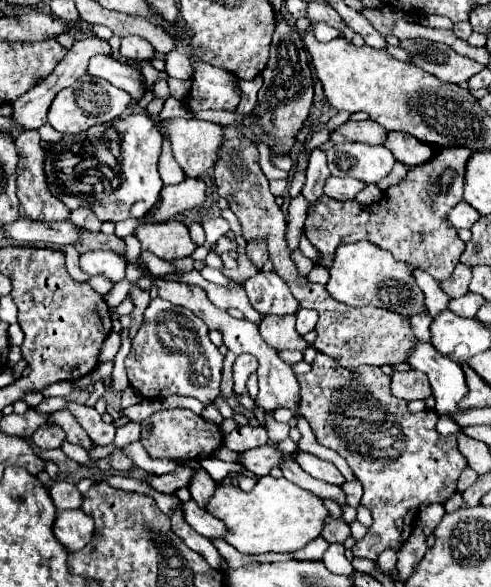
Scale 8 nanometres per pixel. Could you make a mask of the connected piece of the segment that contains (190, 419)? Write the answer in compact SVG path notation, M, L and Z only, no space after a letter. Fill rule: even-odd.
M173 408L173 410L159 410L141 422L141 444L149 452L151 458L171 458L171 460L205 460L213 458L215 452L223 446L223 432L217 424L203 420L199 414Z

